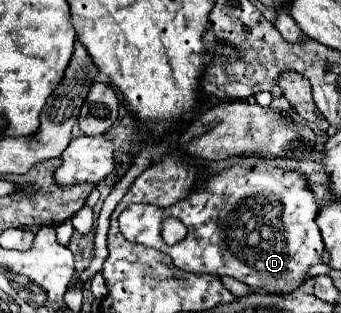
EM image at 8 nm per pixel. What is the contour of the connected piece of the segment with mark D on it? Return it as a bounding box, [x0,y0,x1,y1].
[119,165,323,295]

